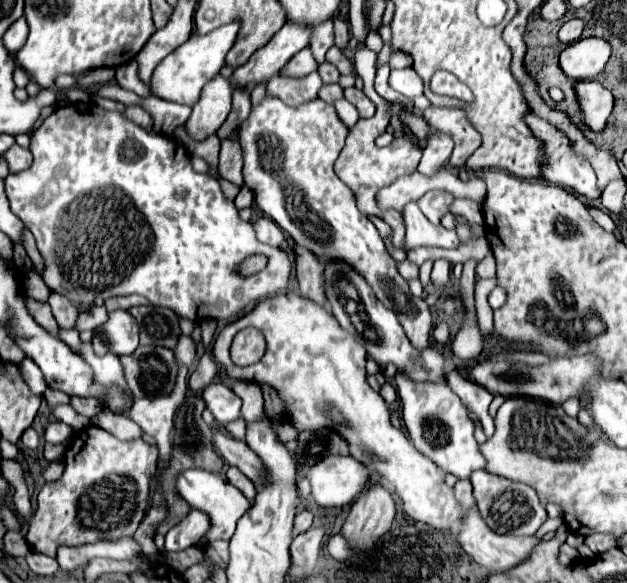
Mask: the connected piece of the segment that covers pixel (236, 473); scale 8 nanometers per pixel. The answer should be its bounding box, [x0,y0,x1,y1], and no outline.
[227,466,257,500]

